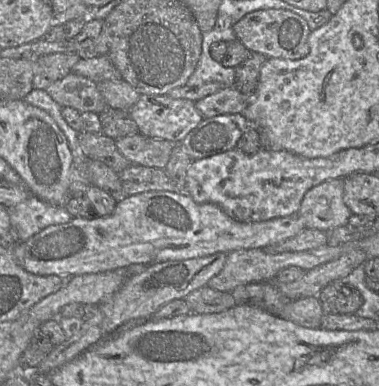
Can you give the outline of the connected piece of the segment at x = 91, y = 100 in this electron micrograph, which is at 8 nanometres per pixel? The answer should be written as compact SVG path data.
M72 72L49 85L45 91L61 107L71 107L80 113L100 114L107 108L97 83Z

